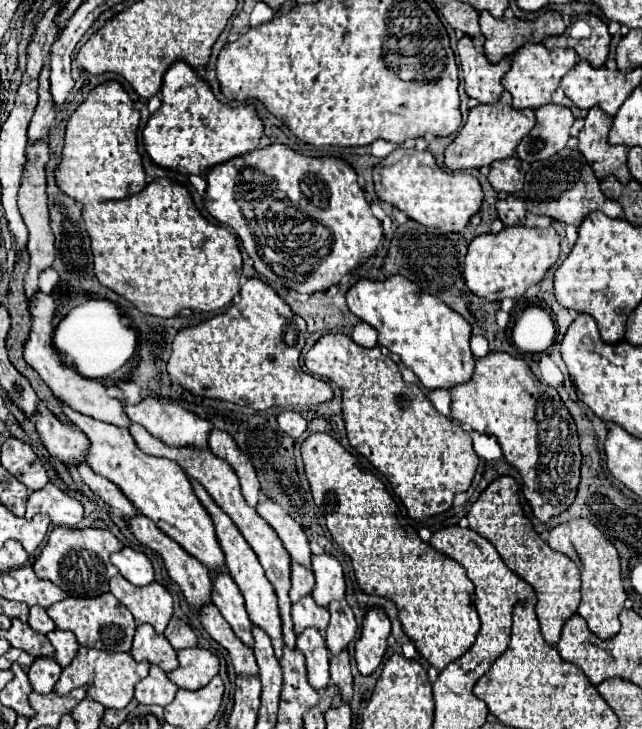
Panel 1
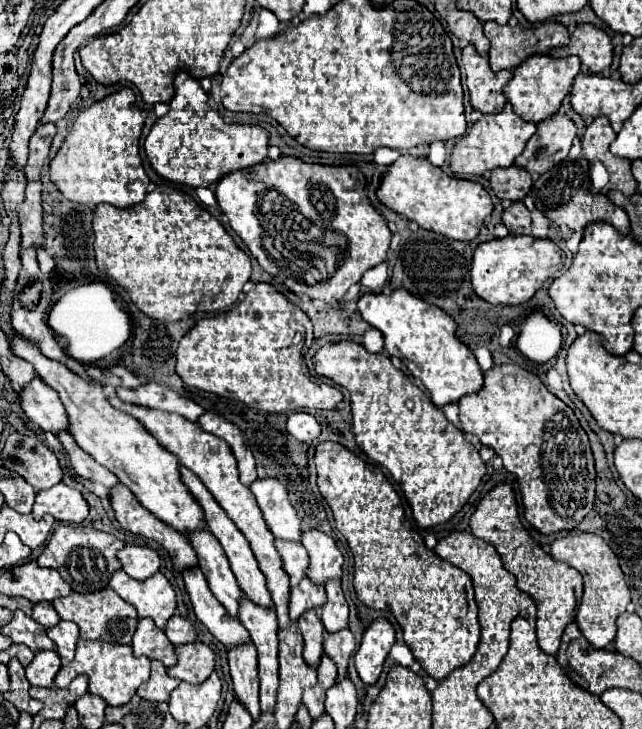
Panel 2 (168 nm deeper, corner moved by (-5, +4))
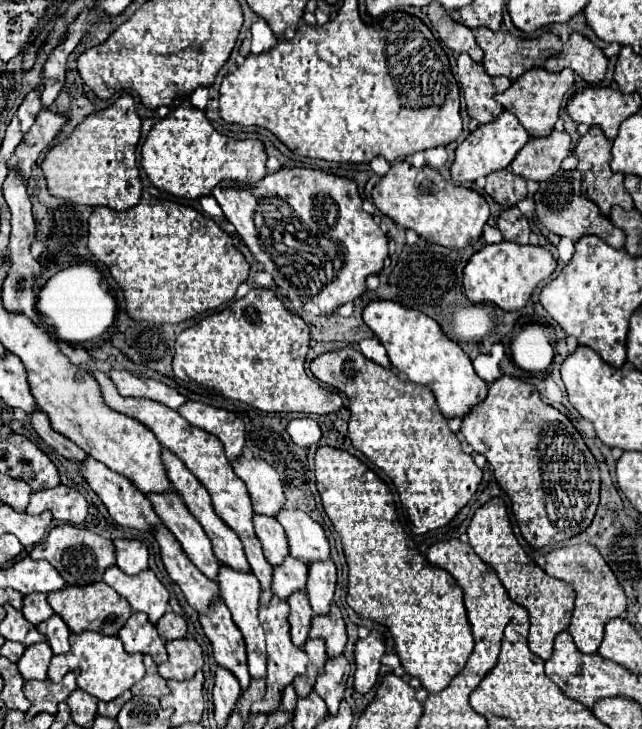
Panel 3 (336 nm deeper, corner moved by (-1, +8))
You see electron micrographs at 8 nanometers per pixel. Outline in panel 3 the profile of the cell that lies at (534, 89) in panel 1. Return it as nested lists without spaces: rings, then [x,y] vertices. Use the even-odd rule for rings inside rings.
[[[537,67],[537,69],[523,73],[523,77],[515,79],[511,83],[511,87],[507,91],[495,95],[495,99],[519,119],[519,123],[527,129],[527,133],[531,137],[543,137],[543,135],[551,133],[551,129],[559,117],[561,101],[563,101],[565,93],[571,89],[573,81],[575,81],[575,73],[571,73],[569,67],[559,73],[549,73],[547,69]]]

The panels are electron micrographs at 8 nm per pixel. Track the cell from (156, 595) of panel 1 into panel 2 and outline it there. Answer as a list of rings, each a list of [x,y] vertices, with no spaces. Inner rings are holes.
[[[115,571],[109,581],[109,587],[121,599],[135,605],[139,617],[153,619],[159,629],[165,629],[165,623],[175,613],[175,591],[163,573],[155,573],[145,581],[137,581],[125,571]]]

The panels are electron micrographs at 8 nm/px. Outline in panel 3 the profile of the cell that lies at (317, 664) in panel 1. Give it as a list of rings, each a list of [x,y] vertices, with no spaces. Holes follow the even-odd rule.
[[[293,593],[291,599],[287,601],[291,607],[289,613],[289,623],[291,623],[291,639],[297,647],[303,647],[305,641],[309,639],[309,629],[311,629],[311,619],[313,619],[313,609],[309,605],[307,593]]]

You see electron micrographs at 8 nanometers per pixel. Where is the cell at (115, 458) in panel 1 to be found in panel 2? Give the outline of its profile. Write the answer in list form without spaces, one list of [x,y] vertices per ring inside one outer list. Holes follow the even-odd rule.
[[[19,333],[11,337],[9,347],[13,355],[29,361],[35,367],[35,373],[41,377],[43,383],[47,383],[51,389],[59,393],[59,399],[65,405],[69,417],[67,431],[77,441],[77,445],[85,453],[89,453],[97,463],[115,473],[117,479],[133,491],[133,495],[145,509],[149,509],[155,517],[159,517],[161,521],[165,521],[181,533],[203,527],[203,509],[193,499],[193,495],[189,495],[187,487],[181,481],[179,459],[171,455],[167,449],[163,449],[159,441],[151,433],[147,433],[139,421],[111,407],[111,403],[103,395],[101,383],[81,379],[63,363],[45,357],[39,349],[39,343],[31,343]]]

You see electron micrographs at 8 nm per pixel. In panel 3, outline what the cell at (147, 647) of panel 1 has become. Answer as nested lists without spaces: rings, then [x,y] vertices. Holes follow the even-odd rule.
[[[133,613],[127,619],[123,629],[119,631],[119,639],[123,641],[127,653],[151,655],[157,665],[167,661],[165,641],[159,637],[155,625],[151,625],[147,615],[143,613]]]

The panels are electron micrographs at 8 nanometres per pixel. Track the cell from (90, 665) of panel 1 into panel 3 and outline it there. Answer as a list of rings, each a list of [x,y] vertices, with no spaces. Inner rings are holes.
[[[93,631],[71,635],[69,637],[71,649],[65,655],[55,655],[49,665],[49,679],[53,683],[61,681],[65,673],[79,671],[77,685],[79,689],[87,691],[89,695],[101,699],[101,701],[113,701],[123,691],[131,689],[133,683],[143,679],[145,667],[143,667],[143,655],[141,653],[127,653],[123,649],[123,643],[117,637],[105,637],[97,635]]]

